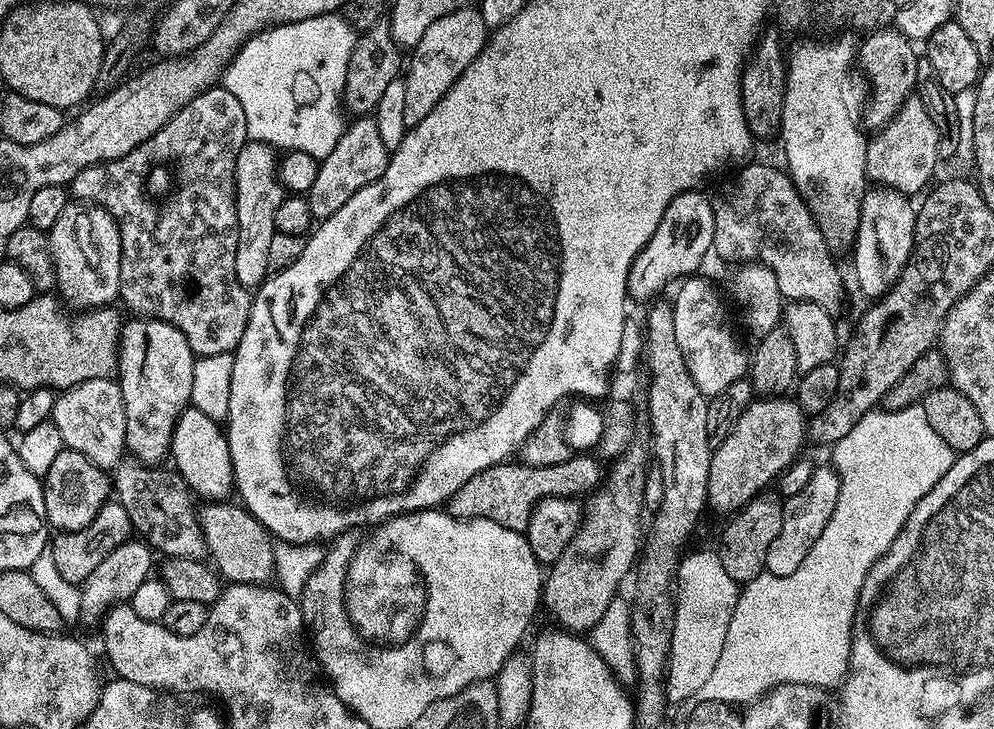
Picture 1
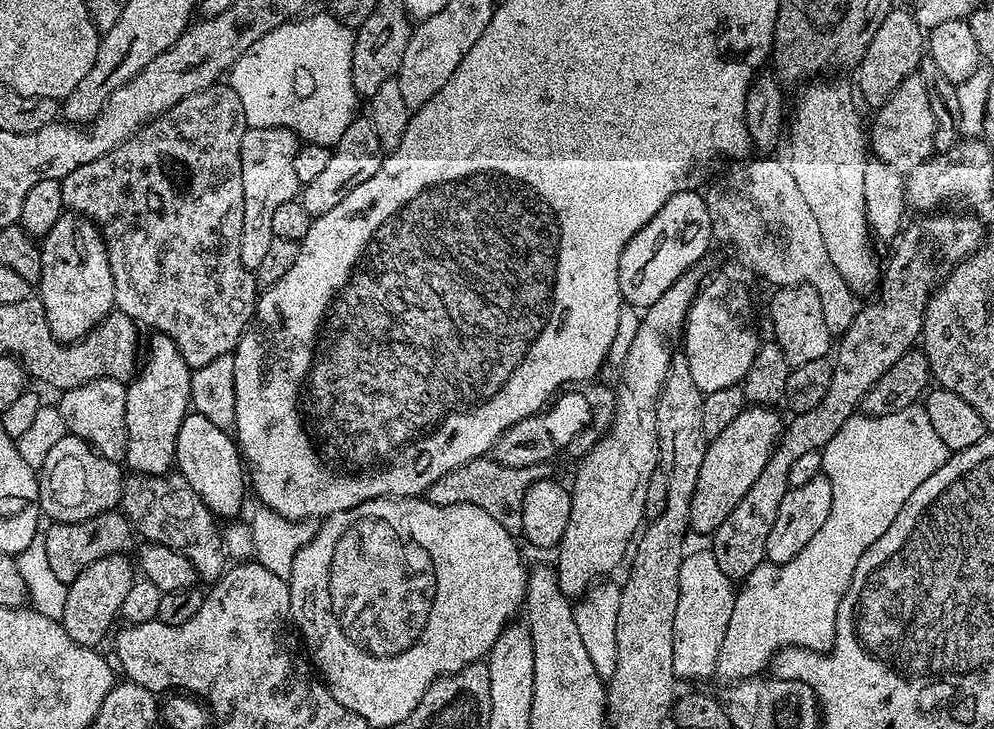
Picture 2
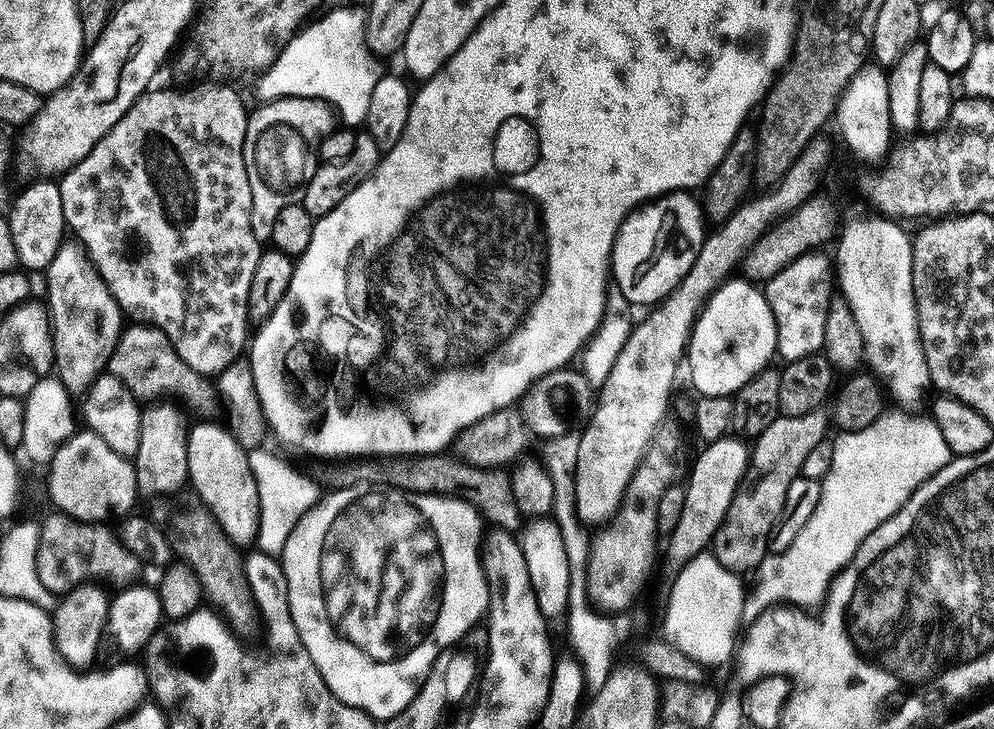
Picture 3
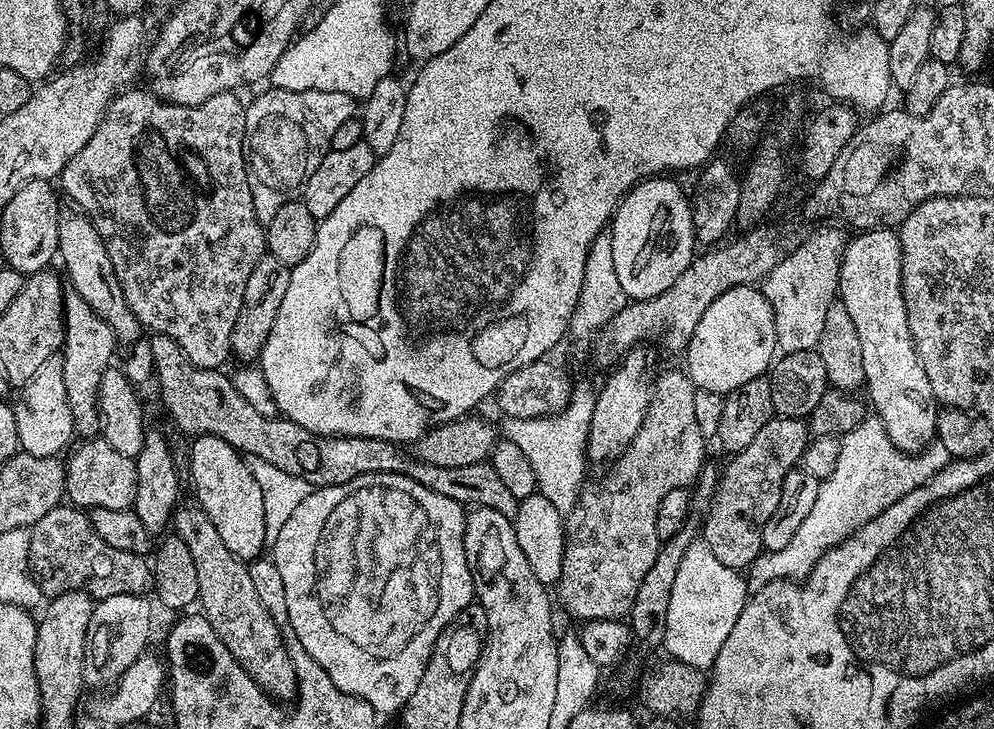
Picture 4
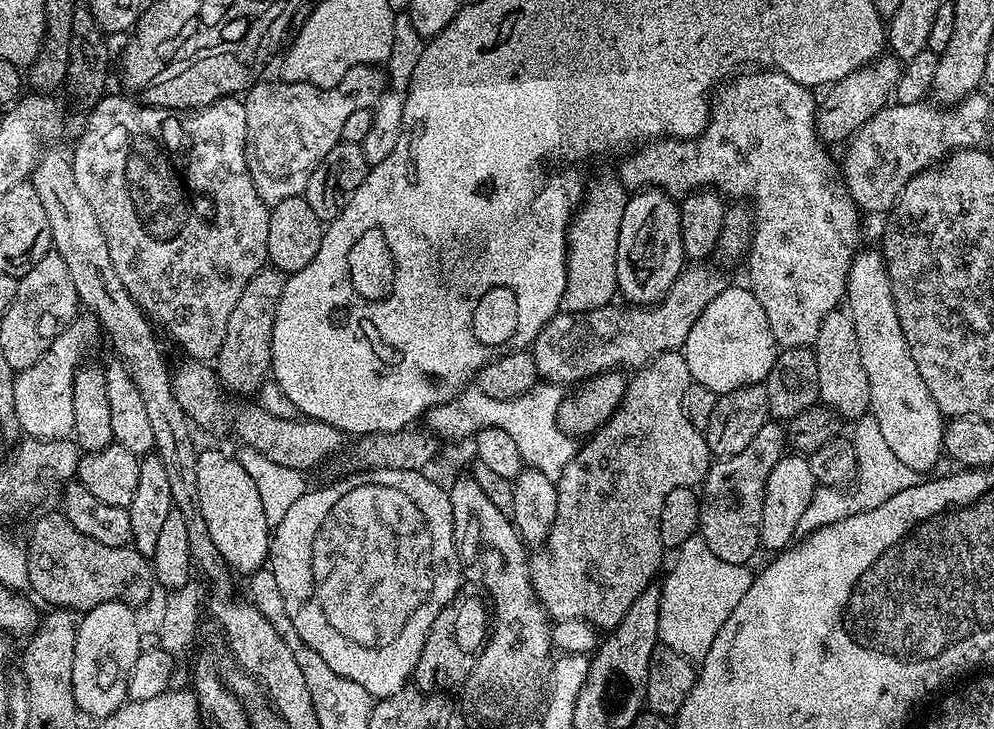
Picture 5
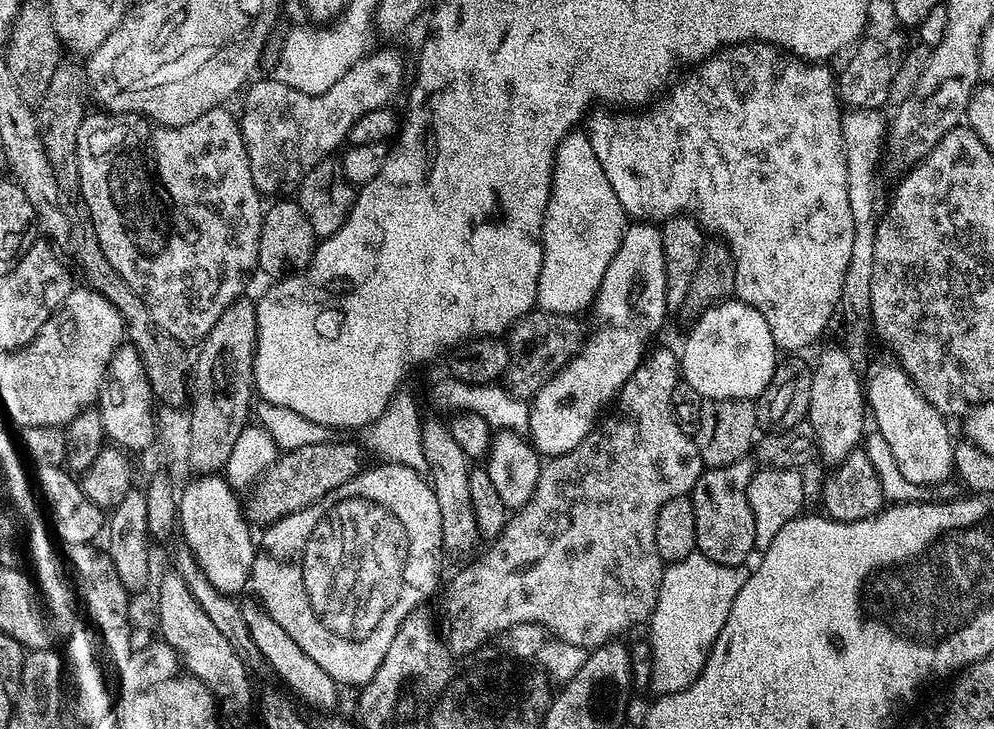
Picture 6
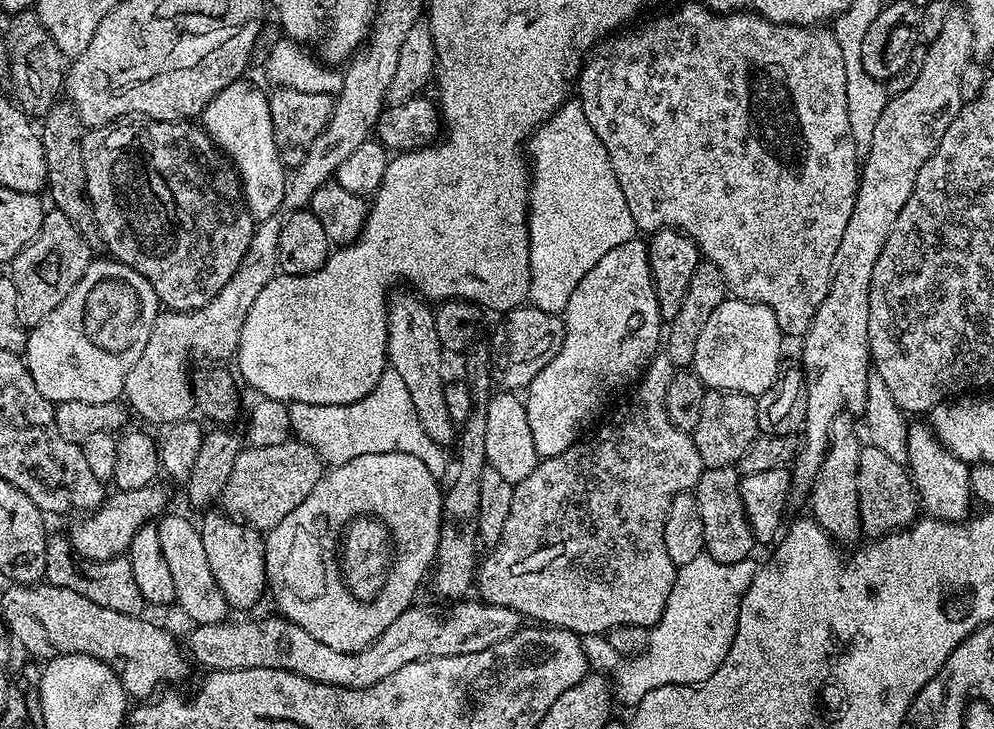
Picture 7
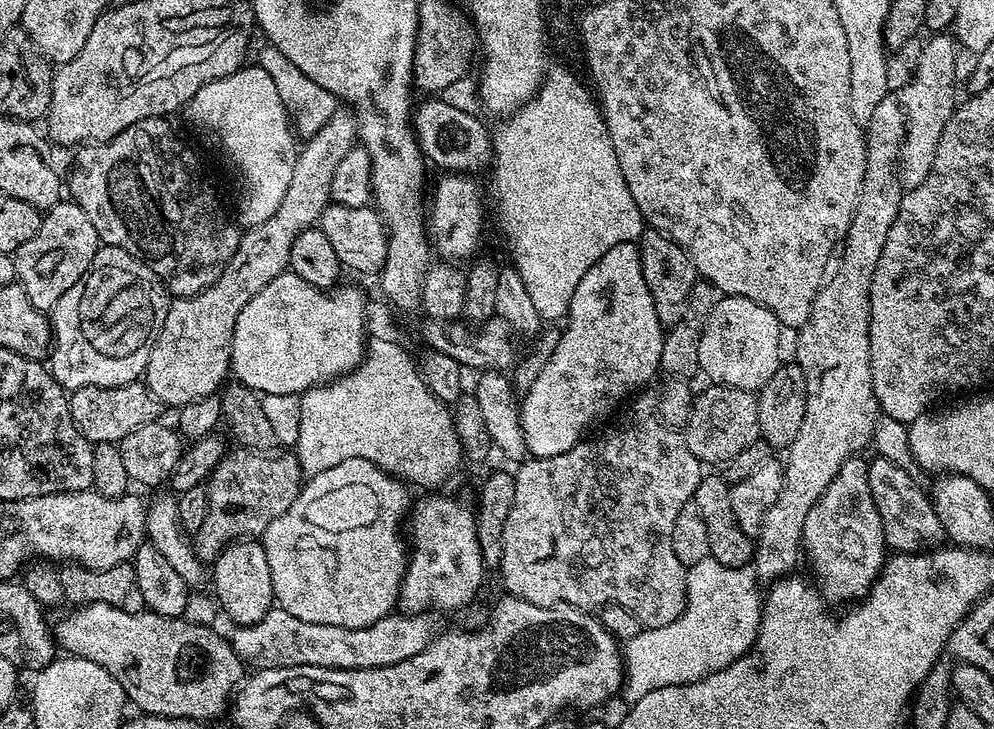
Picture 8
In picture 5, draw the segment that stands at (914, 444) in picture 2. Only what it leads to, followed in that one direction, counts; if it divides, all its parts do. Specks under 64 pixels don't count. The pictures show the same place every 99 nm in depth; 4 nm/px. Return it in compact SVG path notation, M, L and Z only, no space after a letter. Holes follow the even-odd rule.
M864 414L855 421L856 429L850 433L850 439L856 451L856 479L852 496L848 490L840 488L817 487L814 498L810 498L810 506L806 506L806 514L802 514L800 532L807 534L817 532L839 520L853 516L855 512L865 512L867 508L882 506L894 494L906 490L918 483L918 473L910 470L906 462L898 462L898 454L886 446L886 438L882 438L882 426L870 414Z

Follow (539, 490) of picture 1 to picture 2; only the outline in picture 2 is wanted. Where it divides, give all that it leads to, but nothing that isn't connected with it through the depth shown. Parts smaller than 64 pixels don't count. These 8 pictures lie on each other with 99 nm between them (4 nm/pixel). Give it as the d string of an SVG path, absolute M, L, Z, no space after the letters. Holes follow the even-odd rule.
M481 458L471 460L454 470L450 470L434 486L430 486L426 493L426 499L431 504L442 506L454 506L455 504L473 504L478 510L486 510L502 530L519 537L522 528L522 500L526 495L527 488L536 480L546 476L545 469L537 466L535 468L515 468L514 466L502 466L494 459Z

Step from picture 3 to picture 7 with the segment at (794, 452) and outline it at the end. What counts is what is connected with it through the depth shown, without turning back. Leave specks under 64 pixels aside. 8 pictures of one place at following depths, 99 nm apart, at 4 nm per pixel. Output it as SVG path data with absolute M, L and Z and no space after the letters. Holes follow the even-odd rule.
M705 467L694 489L698 502L698 514L702 517L704 550L714 562L737 564L749 559L753 555L752 548L757 547L756 539L752 537L750 530L750 522L746 518L746 510L742 506L741 479L735 467Z

